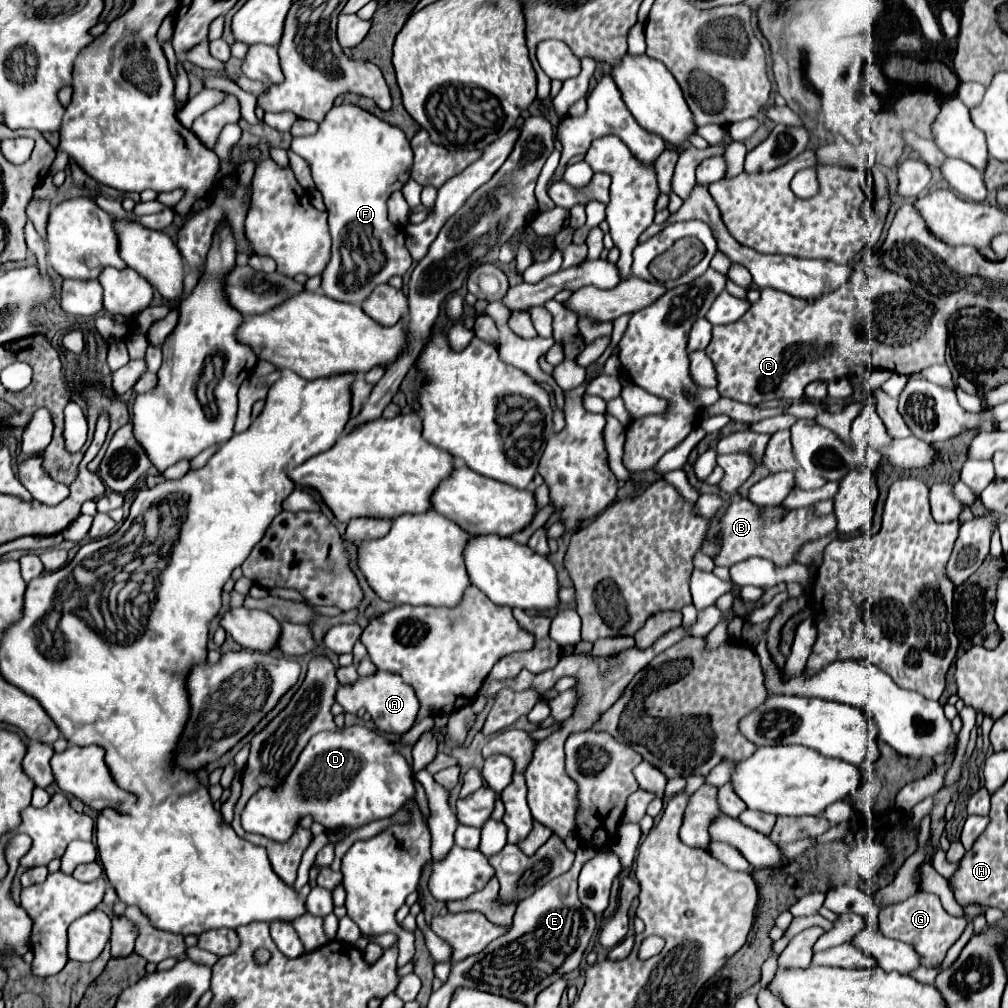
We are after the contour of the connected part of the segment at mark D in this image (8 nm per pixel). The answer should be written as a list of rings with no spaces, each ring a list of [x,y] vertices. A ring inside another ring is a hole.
[[[355,724],[339,732],[313,736],[277,788],[259,788],[249,798],[241,814],[241,826],[245,832],[287,842],[305,816],[311,816],[327,832],[343,826],[355,830],[373,820],[391,818],[413,796],[411,766],[395,742]]]

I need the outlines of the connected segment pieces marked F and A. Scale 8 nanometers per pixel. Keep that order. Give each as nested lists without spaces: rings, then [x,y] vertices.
[[[343,104],[329,110],[325,120],[319,124],[317,134],[305,138],[291,138],[291,150],[311,164],[315,186],[323,194],[329,214],[333,246],[331,260],[321,272],[321,288],[325,296],[333,300],[361,304],[367,300],[375,286],[385,284],[391,276],[403,276],[413,262],[405,246],[405,230],[399,230],[399,226],[391,224],[387,218],[387,198],[395,190],[401,190],[403,182],[409,178],[409,168],[413,164],[409,140],[399,128],[379,120],[367,110],[353,104]]]
[[[377,670],[371,676],[359,676],[357,684],[341,684],[335,700],[343,706],[345,713],[356,714],[360,709],[365,708],[375,726],[385,734],[405,734],[417,716],[420,704],[414,689],[401,680],[401,676],[393,672],[381,672]]]

